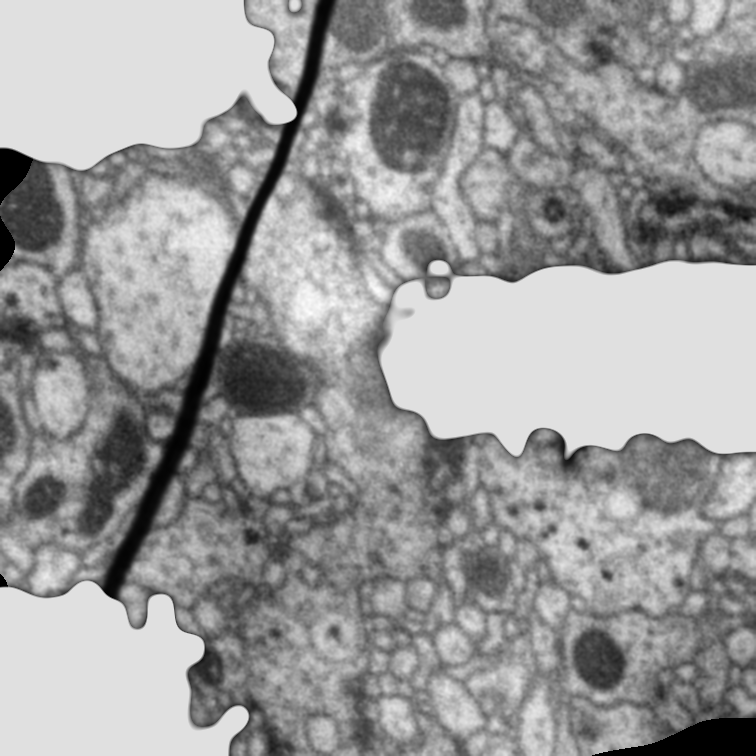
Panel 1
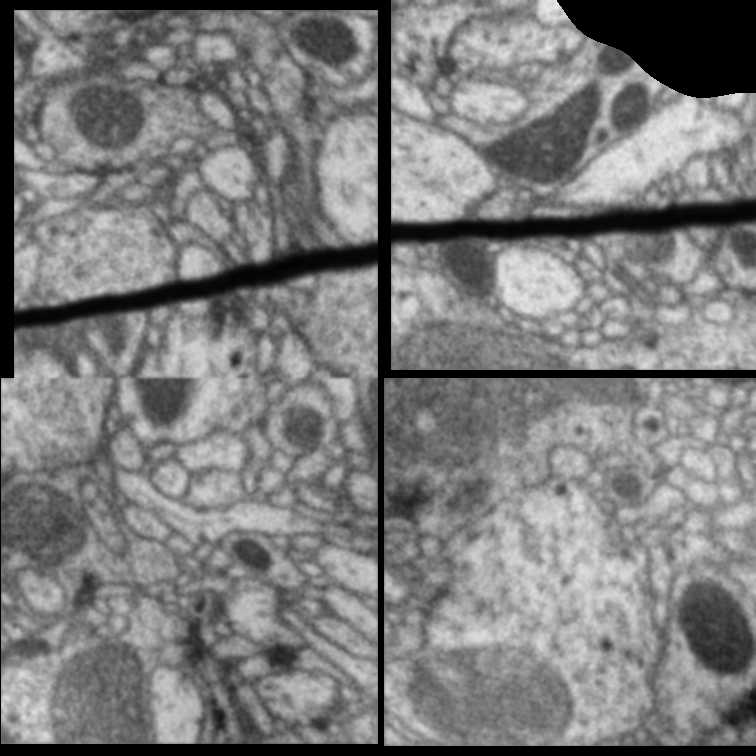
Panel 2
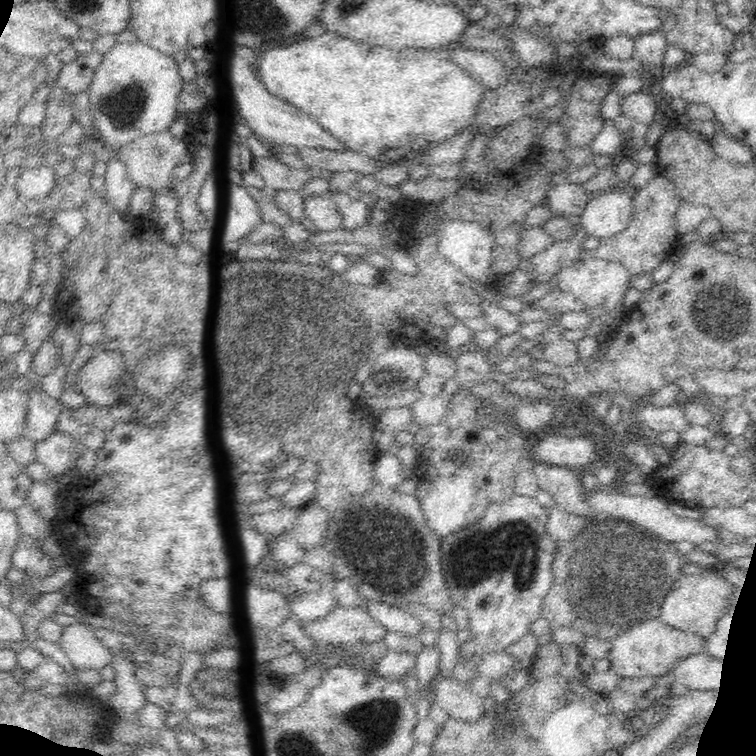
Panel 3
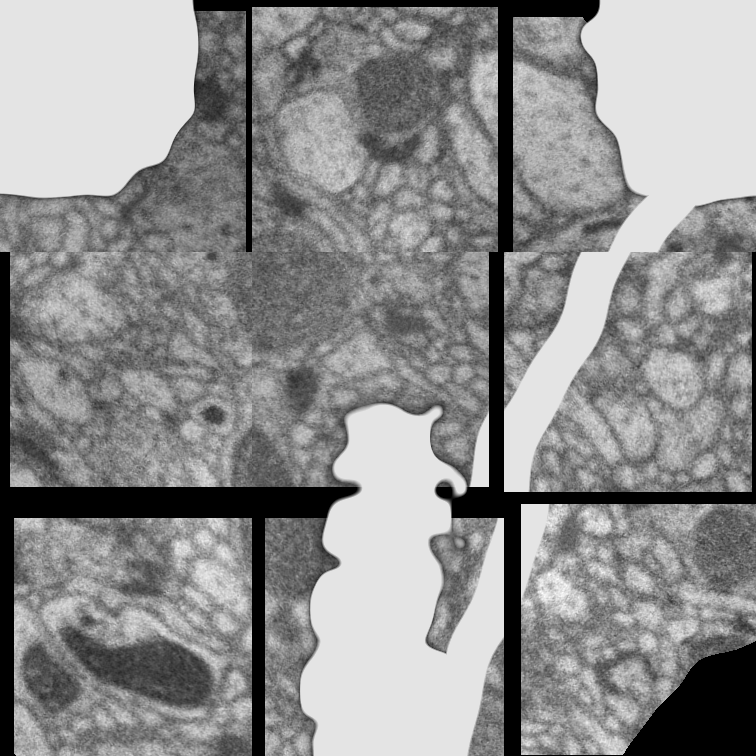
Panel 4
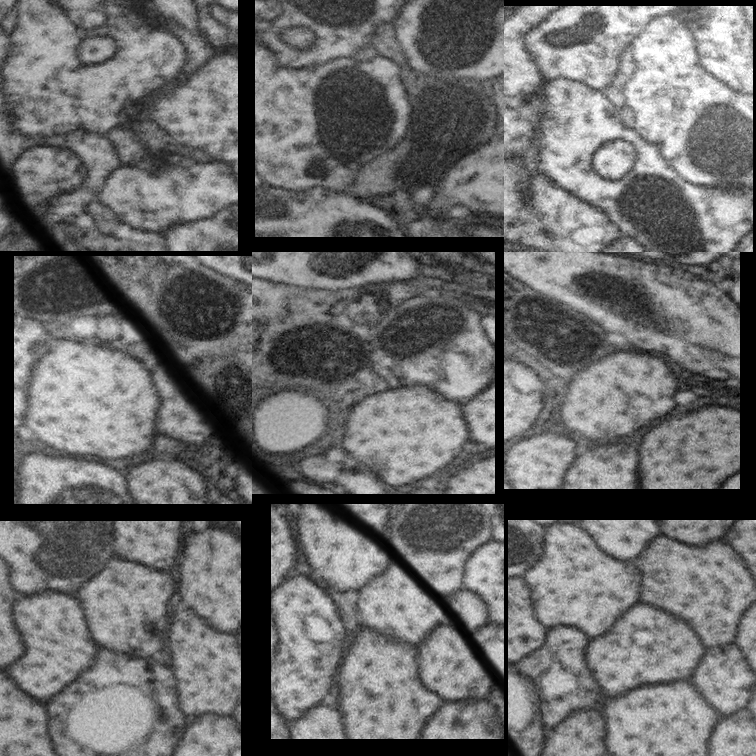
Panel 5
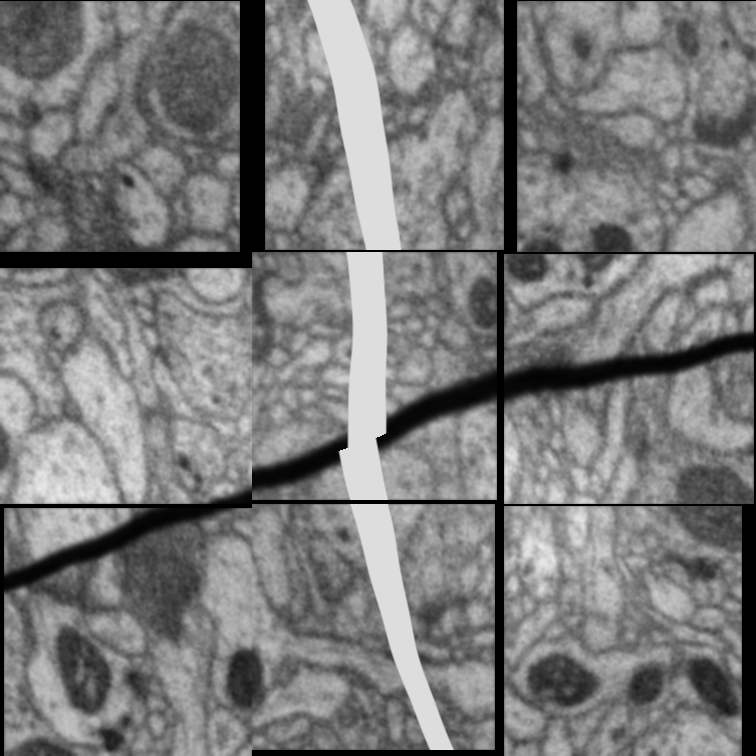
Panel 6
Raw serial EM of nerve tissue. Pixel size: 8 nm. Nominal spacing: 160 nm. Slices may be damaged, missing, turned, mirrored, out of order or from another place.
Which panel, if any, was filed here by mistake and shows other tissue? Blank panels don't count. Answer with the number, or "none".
5

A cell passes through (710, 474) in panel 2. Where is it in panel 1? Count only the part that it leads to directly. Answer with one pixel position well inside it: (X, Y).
(454, 647)

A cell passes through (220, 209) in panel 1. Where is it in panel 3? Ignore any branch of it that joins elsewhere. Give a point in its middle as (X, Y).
(378, 101)

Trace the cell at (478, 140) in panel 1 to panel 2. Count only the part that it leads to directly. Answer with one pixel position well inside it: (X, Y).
(219, 450)

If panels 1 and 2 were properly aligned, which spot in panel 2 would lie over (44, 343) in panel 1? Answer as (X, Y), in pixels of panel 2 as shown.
(448, 84)

